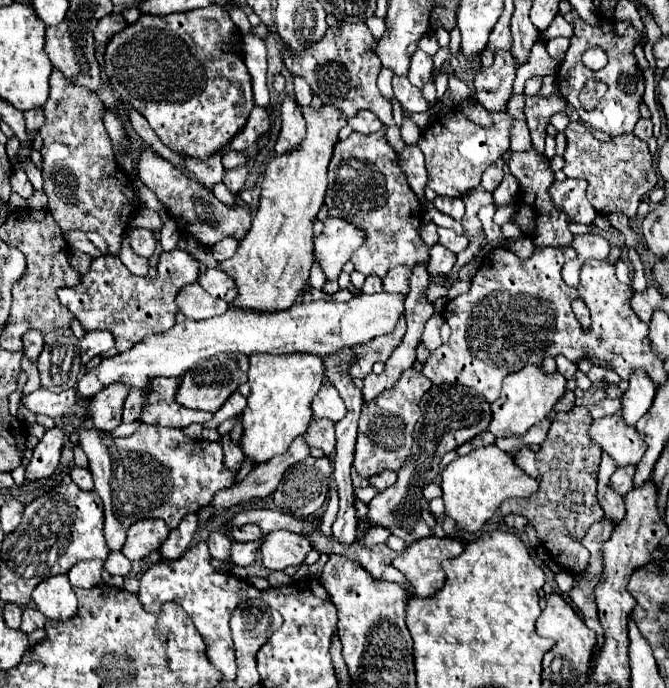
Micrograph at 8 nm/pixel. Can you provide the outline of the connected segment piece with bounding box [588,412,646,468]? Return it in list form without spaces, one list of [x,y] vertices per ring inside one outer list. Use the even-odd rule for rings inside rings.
[[[620,412],[594,420],[588,434],[616,462],[616,468],[638,464],[644,456],[646,444],[642,434],[638,434],[636,428],[626,426]]]

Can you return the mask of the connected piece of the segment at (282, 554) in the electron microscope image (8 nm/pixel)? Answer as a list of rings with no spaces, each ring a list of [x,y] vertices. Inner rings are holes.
[[[270,532],[260,548],[262,564],[268,570],[284,570],[288,566],[300,566],[306,554],[312,550],[310,540],[294,532]]]

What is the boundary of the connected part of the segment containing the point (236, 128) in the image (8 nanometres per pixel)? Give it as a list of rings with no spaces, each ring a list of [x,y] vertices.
[[[214,4],[190,12],[168,16],[142,14],[134,24],[128,24],[106,46],[104,72],[116,94],[126,98],[158,134],[158,138],[176,154],[206,160],[224,150],[246,126],[248,114],[254,108],[252,78],[238,50],[240,32],[232,24],[228,12]]]

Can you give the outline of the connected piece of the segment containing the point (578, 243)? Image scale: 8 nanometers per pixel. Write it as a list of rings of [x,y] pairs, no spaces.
[[[580,234],[574,238],[572,248],[582,260],[588,260],[588,258],[604,260],[610,254],[610,242],[602,234],[584,234],[584,236]]]

